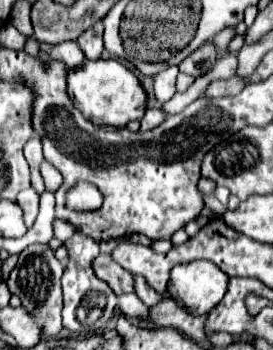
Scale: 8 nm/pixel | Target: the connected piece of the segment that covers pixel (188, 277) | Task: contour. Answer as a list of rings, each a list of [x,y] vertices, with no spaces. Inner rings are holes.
[[[196,260],[172,270],[168,294],[190,314],[202,316],[224,298],[228,280],[228,274],[224,274],[212,262]]]

